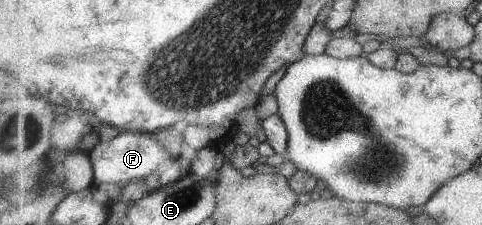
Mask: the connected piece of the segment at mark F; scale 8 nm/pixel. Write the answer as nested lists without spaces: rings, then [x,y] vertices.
[[[122,131],[121,135],[109,141],[96,142],[92,145],[90,151],[90,159],[94,166],[95,185],[114,183],[121,187],[125,184],[130,184],[130,181],[142,181],[148,175],[158,172],[160,165],[172,158],[170,149],[156,139],[155,133],[135,131]]]

